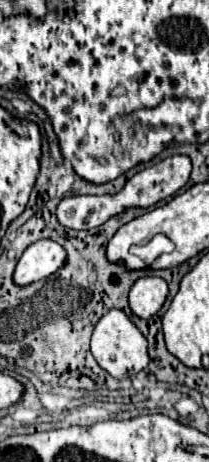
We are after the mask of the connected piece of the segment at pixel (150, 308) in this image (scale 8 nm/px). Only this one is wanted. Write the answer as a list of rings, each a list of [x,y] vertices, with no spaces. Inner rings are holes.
[[[145,276],[145,278],[139,278],[131,292],[129,292],[129,308],[135,316],[139,318],[151,318],[155,316],[165,298],[167,298],[167,282],[163,278],[157,278],[157,276]]]

